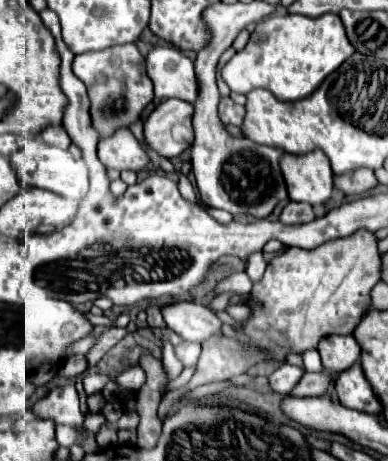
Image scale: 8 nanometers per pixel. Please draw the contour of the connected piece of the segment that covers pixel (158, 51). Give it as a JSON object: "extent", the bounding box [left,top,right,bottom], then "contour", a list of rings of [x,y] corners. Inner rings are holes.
{"extent":[144,44,196,100],"contour":[[[156,44],[144,58],[146,72],[154,82],[156,100],[196,100],[194,64],[172,44]]]}

